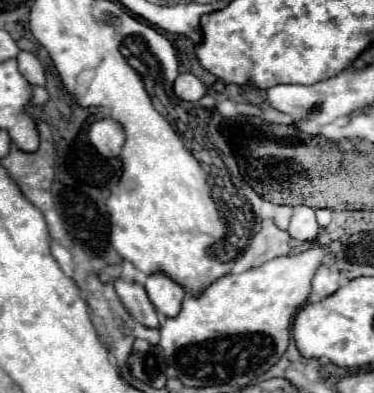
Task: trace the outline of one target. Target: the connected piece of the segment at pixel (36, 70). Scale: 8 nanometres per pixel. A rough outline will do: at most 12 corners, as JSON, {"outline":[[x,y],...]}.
{"outline":[[30,52],[18,54],[20,74],[36,86],[44,86],[44,68]]}

